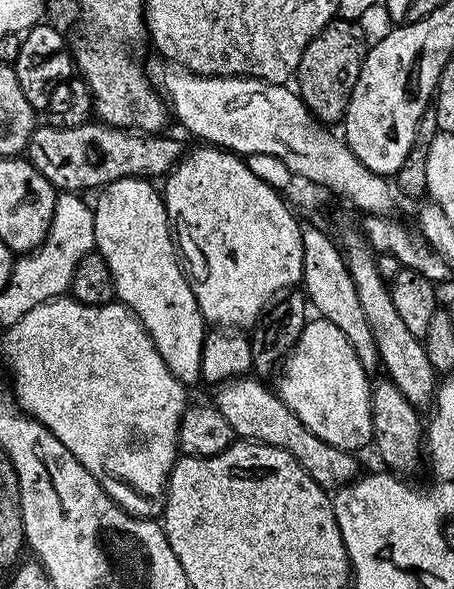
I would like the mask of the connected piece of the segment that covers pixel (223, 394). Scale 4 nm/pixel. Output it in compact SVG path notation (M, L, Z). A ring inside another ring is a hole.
M252 378L230 380L215 389L214 407L220 411L222 418L230 422L237 437L248 442L268 444L271 448L286 450L325 490L347 485L357 475L356 460L352 457L355 455L351 451L335 448L333 444L318 438L283 404L269 385L267 388L256 380L248 379Z

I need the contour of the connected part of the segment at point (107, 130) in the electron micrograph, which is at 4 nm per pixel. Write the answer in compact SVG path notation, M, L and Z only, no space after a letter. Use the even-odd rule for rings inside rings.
M89 122L77 128L40 126L28 140L26 159L60 192L84 194L87 188L100 190L106 184L131 176L167 177L186 152L186 148L168 135L113 128L103 122Z

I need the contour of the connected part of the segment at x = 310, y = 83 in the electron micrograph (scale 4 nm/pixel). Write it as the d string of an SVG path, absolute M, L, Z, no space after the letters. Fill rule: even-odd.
M331 20L312 39L310 46L302 50L302 62L298 62L294 88L309 112L325 126L339 125L350 106L354 86L358 83L358 74L362 74L362 62L370 47L364 26L355 20Z

